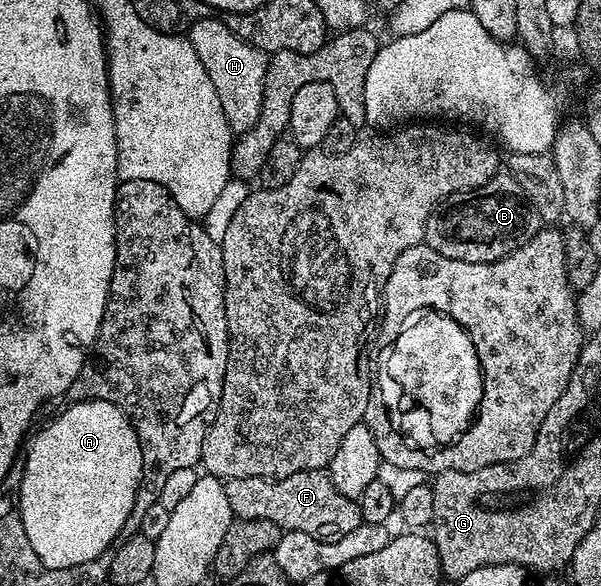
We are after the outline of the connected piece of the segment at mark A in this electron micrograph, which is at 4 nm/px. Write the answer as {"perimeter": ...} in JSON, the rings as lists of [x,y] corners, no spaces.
{"perimeter":[[[84,399],[77,403],[68,404],[66,408],[61,415],[57,416],[34,437],[30,445],[28,442],[25,451],[27,457],[19,485],[19,501],[17,500],[17,510],[23,521],[28,543],[35,550],[41,563],[47,565],[48,568],[71,568],[75,565],[86,564],[87,561],[94,560],[99,554],[108,550],[110,545],[120,536],[123,523],[134,507],[134,499],[142,479],[142,449],[139,445],[138,435],[128,417],[117,406],[112,405],[109,401]]]}

